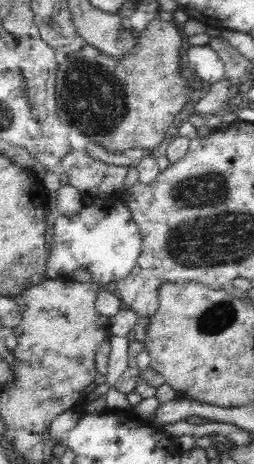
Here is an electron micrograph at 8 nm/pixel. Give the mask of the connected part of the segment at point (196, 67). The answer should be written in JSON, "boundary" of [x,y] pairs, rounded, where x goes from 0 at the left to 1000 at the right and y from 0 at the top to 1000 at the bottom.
{"boundary":[[[815,95],[736,97],[736,127],[787,177],[854,179],[882,166],[882,131]]]}

